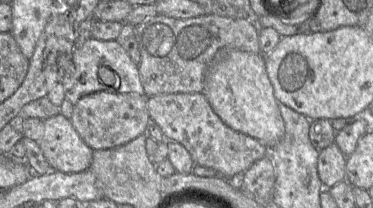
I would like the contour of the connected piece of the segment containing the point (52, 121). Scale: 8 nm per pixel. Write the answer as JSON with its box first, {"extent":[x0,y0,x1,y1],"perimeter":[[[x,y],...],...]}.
{"extent":[36,113,93,173],"perimeter":[[[59,113],[43,120],[43,124],[43,135],[36,142],[55,171],[79,173],[90,168],[93,150],[81,139],[70,119]]]}

